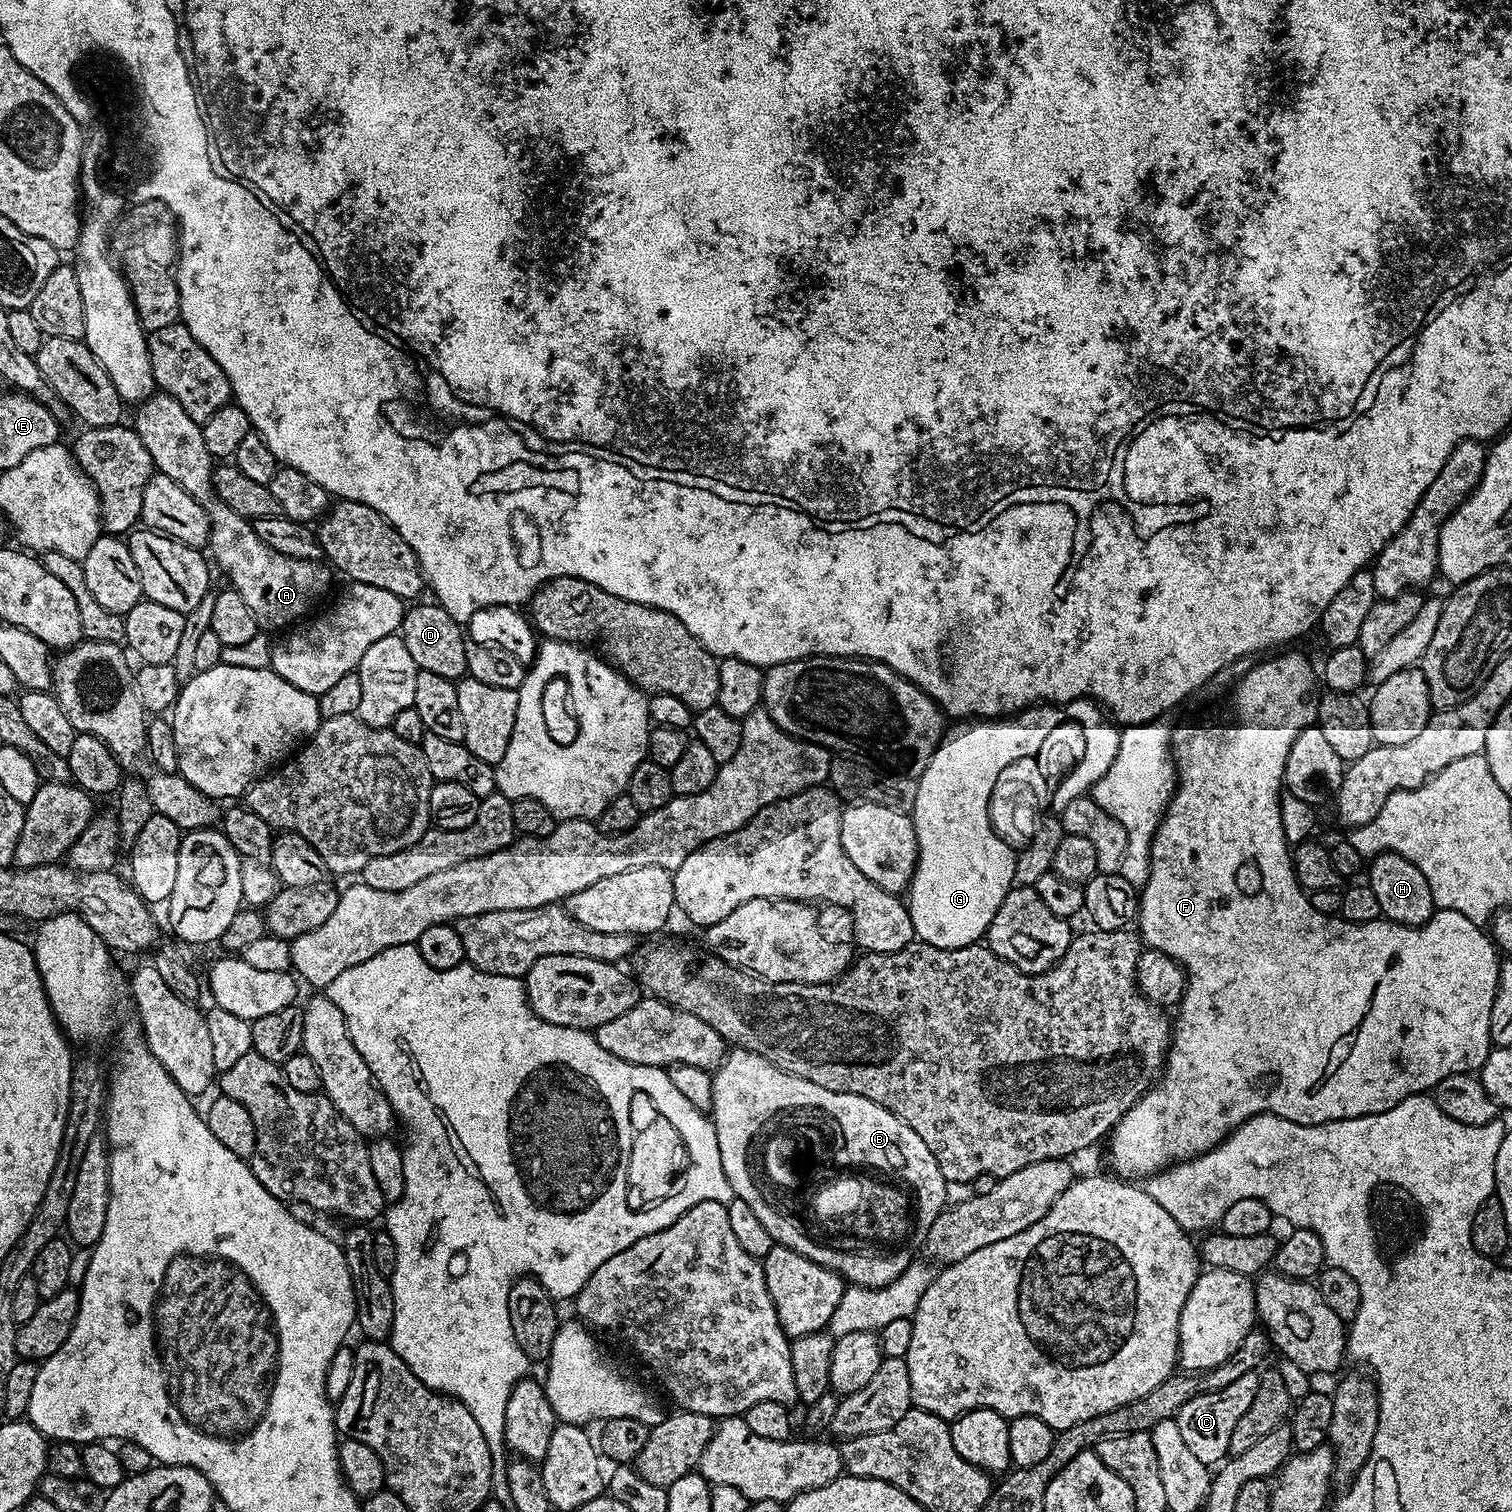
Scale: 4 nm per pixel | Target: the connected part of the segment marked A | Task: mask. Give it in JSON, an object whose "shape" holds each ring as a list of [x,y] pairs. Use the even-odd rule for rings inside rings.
{"shape":[[[153,394],[135,412],[136,433],[138,438],[142,438],[142,446],[150,450],[155,471],[178,482],[178,486],[182,486],[182,490],[186,490],[186,494],[190,494],[190,498],[194,498],[194,502],[206,510],[210,518],[207,547],[212,548],[211,559],[214,564],[216,559],[217,566],[228,575],[227,583],[235,592],[242,594],[246,606],[250,606],[257,629],[287,629],[303,621],[313,611],[311,608],[327,594],[334,577],[333,569],[320,560],[286,558],[286,554],[270,550],[270,546],[258,538],[255,527],[245,516],[230,510],[226,502],[216,497],[212,485],[214,457],[210,450],[206,450],[202,427],[194,422],[194,418],[190,418],[190,414],[186,414],[186,410],[182,410],[182,406],[178,406],[173,396]]]}

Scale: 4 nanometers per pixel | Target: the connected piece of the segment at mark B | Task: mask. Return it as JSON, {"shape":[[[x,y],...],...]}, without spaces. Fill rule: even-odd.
{"shape":[[[733,1047],[725,1055],[724,1063],[715,1069],[710,1119],[716,1127],[722,1170],[730,1182],[733,1197],[754,1210],[762,1226],[770,1230],[775,1243],[784,1244],[837,1272],[849,1285],[885,1287],[907,1270],[913,1260],[908,1257],[908,1252],[880,1256],[880,1252],[872,1252],[868,1244],[860,1244],[860,1240],[852,1240],[852,1236],[836,1236],[840,1216],[848,1212],[848,1208],[840,1208],[837,1201],[840,1184],[844,1184],[841,1170],[864,1168],[868,1164],[877,1164],[878,1168],[900,1168],[900,1176],[908,1176],[912,1184],[920,1184],[916,1192],[920,1192],[920,1236],[923,1239],[930,1226],[934,1226],[934,1218],[938,1218],[946,1207],[945,1178],[942,1170],[938,1170],[938,1161],[934,1154],[930,1154],[926,1142],[922,1142],[906,1122],[878,1106],[878,1102],[870,1102],[870,1098],[814,1086],[814,1082],[798,1078],[744,1048]]]}

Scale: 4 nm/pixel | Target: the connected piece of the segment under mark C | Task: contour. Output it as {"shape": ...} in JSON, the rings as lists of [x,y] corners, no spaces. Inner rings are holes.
{"shape":[[[1256,1372],[1242,1374],[1242,1378],[1230,1382],[1230,1386],[1225,1386],[1222,1390],[1198,1394],[1190,1398],[1186,1406],[1177,1410],[1174,1419],[1178,1422],[1182,1439],[1201,1462],[1216,1466],[1228,1456],[1230,1433],[1234,1431],[1234,1425],[1240,1421],[1242,1414],[1246,1414],[1250,1402],[1254,1402],[1254,1394],[1258,1394],[1259,1381],[1260,1377]]]}

